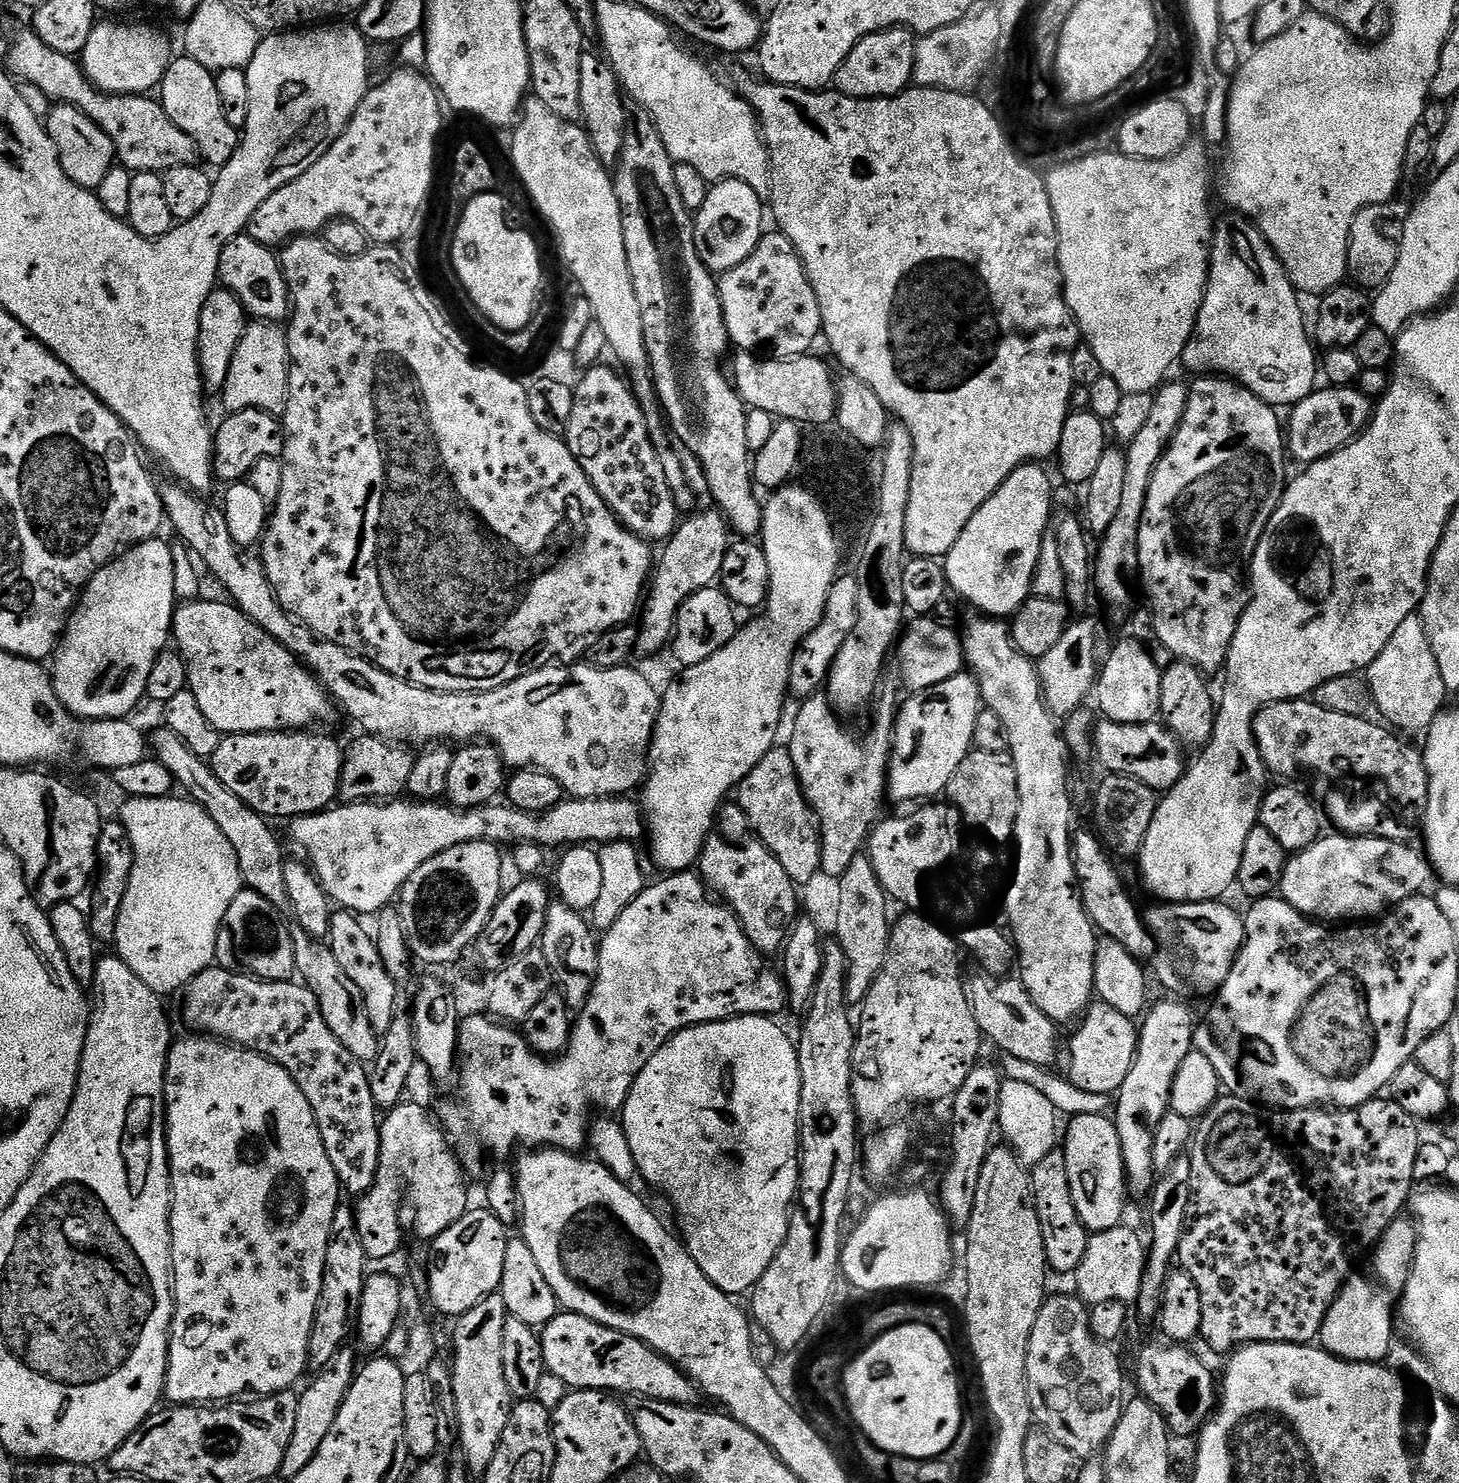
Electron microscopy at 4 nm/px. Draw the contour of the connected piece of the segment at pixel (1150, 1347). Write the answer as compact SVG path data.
M1171 1342L1148 1344L1140 1352L1136 1360L1136 1384L1140 1387L1139 1395L1150 1401L1168 1423L1168 1431L1173 1437L1195 1437L1200 1429L1212 1419L1218 1407L1218 1380L1212 1377L1212 1372L1195 1356L1191 1347Z

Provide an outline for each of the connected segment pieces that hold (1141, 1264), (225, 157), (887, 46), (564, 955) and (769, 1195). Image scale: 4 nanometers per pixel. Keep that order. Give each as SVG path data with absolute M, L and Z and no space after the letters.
M1126 1224L1108 1231L1093 1233L1088 1240L1086 1255L1074 1273L1079 1297L1090 1306L1106 1301L1135 1303L1140 1296L1146 1260L1145 1241L1142 1242L1141 1238Z
M187 54L177 55L168 65L164 81L160 83L158 99L166 114L170 114L170 122L194 138L203 159L205 156L215 166L223 166L236 156L236 151L240 149L241 133L226 122L226 110L222 106L222 98L218 98L216 76L202 66L202 62Z
M884 28L862 38L836 71L835 91L843 96L853 96L855 100L877 100L898 95L913 83L916 41L917 37L906 28Z
M566 902L559 903L549 903L542 951L546 954L546 962L550 962L559 991L568 999L568 1007L579 1010L588 1003L592 983L596 981L596 973L600 970L598 936L591 923L581 913L574 911Z
M735 1016L733 1020L715 1020L709 1024L695 1024L693 1028L683 1028L667 1040L646 1062L642 1074L634 1082L622 1109L624 1133L630 1142L630 1150L636 1159L639 1175L648 1184L661 1188L668 1195L670 1203L680 1215L680 1228L684 1231L682 1243L688 1249L694 1262L729 1296L739 1297L739 1292L751 1293L756 1283L766 1274L770 1262L780 1252L788 1236L790 1217L800 1191L800 1095L802 1094L802 1074L798 1066L796 1044L776 1025L775 1019L766 1016Z

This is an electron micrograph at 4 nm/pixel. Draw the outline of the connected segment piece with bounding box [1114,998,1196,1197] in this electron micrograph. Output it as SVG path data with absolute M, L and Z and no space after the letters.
M1164 998L1161 1004L1153 1003L1139 1025L1140 1041L1130 1074L1114 1096L1114 1123L1122 1142L1124 1172L1128 1175L1128 1191L1133 1197L1147 1197L1156 1187L1158 1173L1154 1164L1154 1134L1158 1122L1171 1109L1172 1087L1178 1066L1194 1050L1196 1028L1187 1003L1176 998Z

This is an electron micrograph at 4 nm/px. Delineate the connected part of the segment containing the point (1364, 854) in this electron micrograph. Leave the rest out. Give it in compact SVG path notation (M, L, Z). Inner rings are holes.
M1325 835L1306 851L1295 853L1287 861L1284 881L1280 883L1278 892L1304 916L1320 922L1364 922L1369 918L1379 918L1406 898L1423 893L1427 889L1424 887L1427 886L1428 879L1433 879L1434 869L1429 864L1427 855L1419 847L1412 848L1416 846L1411 843L1380 840L1376 836L1335 835Z

